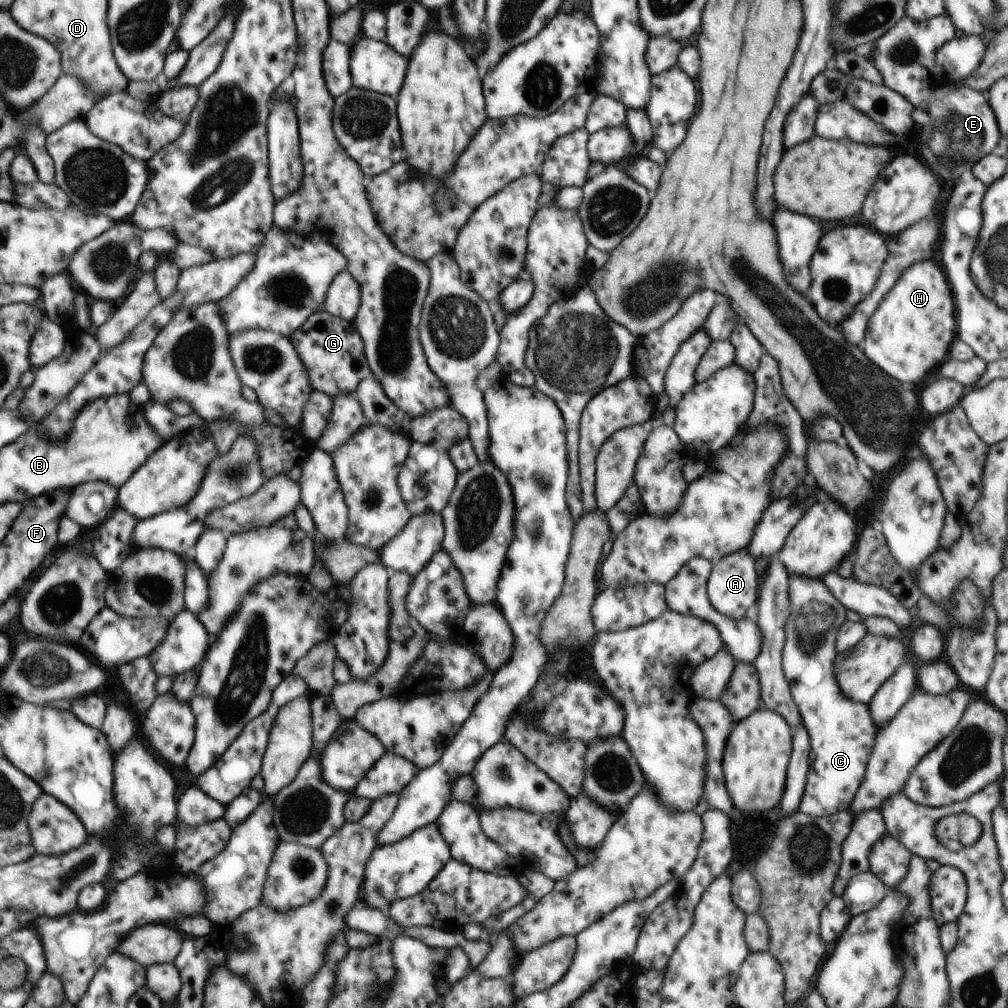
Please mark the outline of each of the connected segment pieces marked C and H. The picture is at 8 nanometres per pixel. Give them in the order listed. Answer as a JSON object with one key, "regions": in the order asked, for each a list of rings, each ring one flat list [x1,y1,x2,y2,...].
{"regions":[[[798,574,788,576,788,598,790,616,784,624,786,641,782,648,782,672,784,672,784,678,788,680,792,698,796,702,803,726,809,735,808,775,798,811,816,818,833,816,836,812,850,809,850,804,864,779,866,764,874,748,878,729,872,724,868,706,844,696,834,675,834,662,837,656,836,636,838,636,838,630,847,621,847,609,832,596,832,592,828,591,823,580,798,576]],[[926,259,914,263,900,275,892,287,892,292,888,292,880,301,878,310,871,316,867,335,858,347,884,372,894,376,902,384,910,384,910,386,918,384,919,389,932,377,938,366,945,361,944,356,948,354,952,341,956,338,954,330,957,330,957,326,950,286,944,278,942,268,938,268,936,260,932,262,932,260]]]}

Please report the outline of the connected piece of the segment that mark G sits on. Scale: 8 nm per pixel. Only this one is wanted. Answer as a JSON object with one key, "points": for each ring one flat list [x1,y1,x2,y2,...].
{"points":[[319,310,314,312,289,340,308,370,312,389,324,392,332,399,338,394,354,394,358,382,373,376,364,353,364,342,352,321]]}

